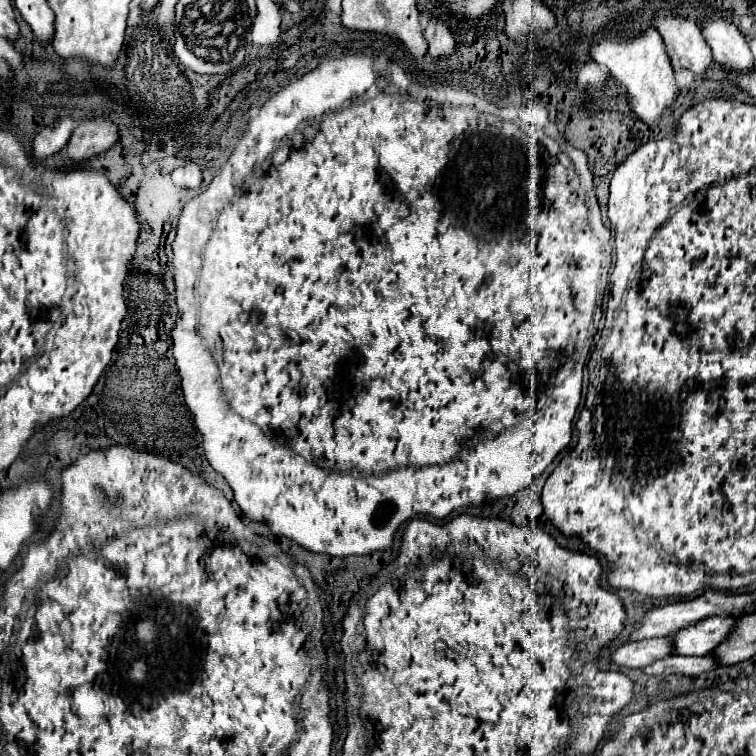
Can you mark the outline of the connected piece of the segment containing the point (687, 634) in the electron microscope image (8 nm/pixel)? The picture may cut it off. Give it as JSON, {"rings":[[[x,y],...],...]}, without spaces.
{"rings":[[[707,617],[701,623],[687,627],[673,635],[677,655],[711,655],[713,647],[729,635],[729,631],[737,625],[737,617]]]}

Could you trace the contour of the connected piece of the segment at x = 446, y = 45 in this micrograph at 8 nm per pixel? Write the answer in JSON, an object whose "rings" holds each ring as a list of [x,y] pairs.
{"rings":[[[429,19],[425,39],[429,43],[429,55],[437,61],[443,57],[451,57],[455,53],[455,39],[451,37],[449,29],[435,19]]]}

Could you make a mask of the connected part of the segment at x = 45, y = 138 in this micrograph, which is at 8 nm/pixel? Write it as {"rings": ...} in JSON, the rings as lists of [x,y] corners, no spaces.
{"rings":[[[59,119],[53,127],[43,129],[35,139],[33,139],[33,147],[31,153],[35,159],[47,159],[49,155],[61,151],[73,131],[73,121],[71,119]]]}

